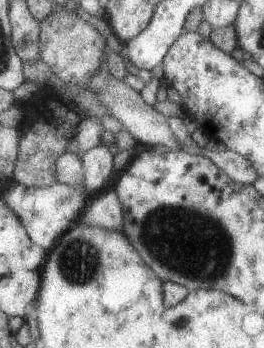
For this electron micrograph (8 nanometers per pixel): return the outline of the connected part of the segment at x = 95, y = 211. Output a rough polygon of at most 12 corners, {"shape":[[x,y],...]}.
{"shape":[[117,189],[94,196],[81,224],[123,230]]}

